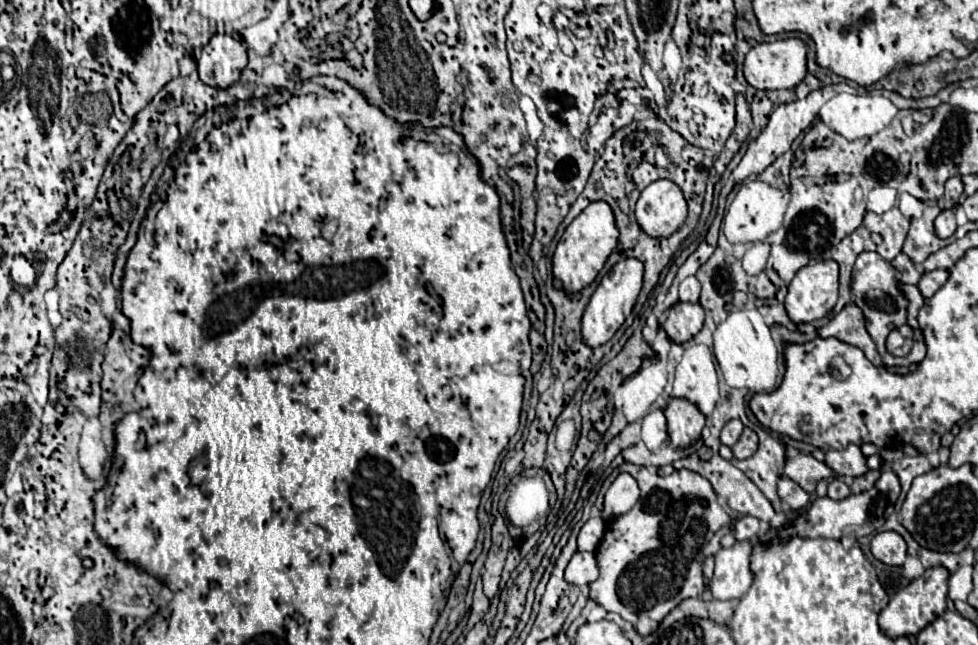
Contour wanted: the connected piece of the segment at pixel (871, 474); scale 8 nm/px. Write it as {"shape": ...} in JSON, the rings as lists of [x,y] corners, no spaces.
{"shape":[[[869,470],[867,474],[863,474],[863,476],[859,476],[859,478],[853,480],[853,484],[851,484],[851,492],[853,492],[853,494],[859,494],[859,492],[869,490],[869,488],[877,482],[877,478],[879,478],[879,472]]]}

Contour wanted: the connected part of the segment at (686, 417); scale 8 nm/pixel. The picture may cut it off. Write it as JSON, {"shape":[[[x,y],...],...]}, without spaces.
{"shape":[[[671,398],[665,408],[667,432],[677,448],[687,448],[701,438],[701,430],[705,426],[705,416],[699,408],[685,398]]]}

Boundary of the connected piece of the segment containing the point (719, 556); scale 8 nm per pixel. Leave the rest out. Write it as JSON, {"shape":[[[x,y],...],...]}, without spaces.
{"shape":[[[735,542],[731,548],[721,548],[715,554],[715,576],[709,582],[713,598],[741,598],[753,580],[749,570],[751,542]]]}

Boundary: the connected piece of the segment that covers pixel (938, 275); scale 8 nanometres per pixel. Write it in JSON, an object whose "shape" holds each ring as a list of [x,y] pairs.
{"shape":[[[933,270],[933,272],[925,272],[921,282],[919,282],[919,290],[925,298],[931,298],[949,278],[947,270]]]}

